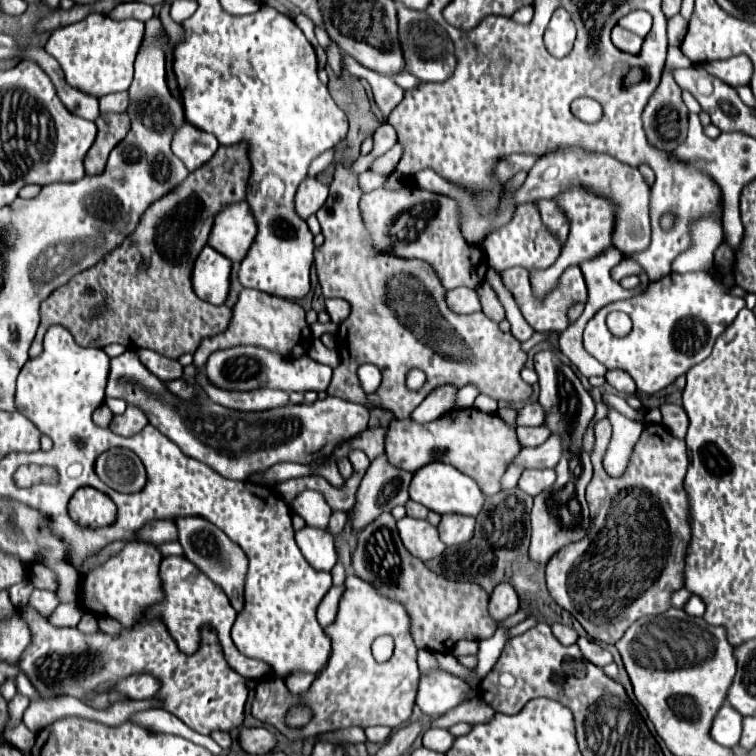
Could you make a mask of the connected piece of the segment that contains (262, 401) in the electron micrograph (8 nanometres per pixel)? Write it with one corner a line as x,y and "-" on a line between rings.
201,377
199,381
209,399
215,403
221,403
227,409
233,411
269,411
277,407
285,407
289,403
289,395
283,391
217,391
217,387
209,387
209,381

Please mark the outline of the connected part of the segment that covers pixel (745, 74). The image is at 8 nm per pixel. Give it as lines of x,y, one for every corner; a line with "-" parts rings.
737,55
729,61
717,61
717,63
705,63
705,71
719,77
731,87
747,85
753,75
753,63
747,55

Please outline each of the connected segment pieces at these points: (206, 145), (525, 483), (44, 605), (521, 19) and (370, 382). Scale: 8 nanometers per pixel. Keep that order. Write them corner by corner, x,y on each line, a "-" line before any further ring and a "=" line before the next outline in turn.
185,123
181,131
177,131
177,135
173,137
171,147
173,153
185,163
185,167
189,171
195,171
215,155
215,151
219,149
219,141
215,139
215,135
203,133
=
525,469
521,479
519,479
519,487
529,493
529,495
539,495
545,489
549,489
555,481
555,471
553,469
=
35,589
29,599
29,605
33,605
41,615
51,615
59,603
61,601
53,591
39,591
39,589
=
525,6
516,11
511,19
513,19
515,23
521,23
521,25
529,25
529,23
531,23
531,19
533,19
533,14
533,7
=
371,363
361,365
359,371
357,371
357,375
359,375
361,387
365,389
365,393
375,393
377,391
377,387
381,383
381,371
379,371
379,367
375,367

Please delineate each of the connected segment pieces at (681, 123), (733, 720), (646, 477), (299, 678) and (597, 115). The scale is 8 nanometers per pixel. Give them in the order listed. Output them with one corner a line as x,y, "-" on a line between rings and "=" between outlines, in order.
671,45
667,51
667,63
665,63
665,71
661,77
659,87
655,89
655,93
649,97
649,103
643,109
643,129
647,135
647,141
661,151
673,151
675,147
679,147
685,137
687,137
687,107
681,101
681,87
673,81
671,77
671,69
673,67
691,67
693,63
683,55
681,47
=
725,703
711,727
713,739
725,747
737,747
741,741
741,733
743,733
743,715
737,713
729,703
=
601,419
595,423
595,447
593,447
593,453
591,453
591,463
593,463
593,479
587,487
587,503
589,503
589,511
591,511
591,527
589,527
589,535
585,539
581,539
581,543
575,543
573,547
565,547
561,549
557,555
553,555
553,559
547,563
547,589
551,593
551,597
557,601
557,605
561,605
563,609
567,609
581,625
583,629
589,633
589,637
597,639
597,641
603,641
603,643
611,643
615,645
623,633
641,617
645,615
661,615
665,611
669,611
673,605
671,605
671,595
675,591
679,591
683,587
683,571
685,571
685,551
687,551
687,545
689,545
689,539
691,539
691,523
689,523
689,497
683,489
683,477
685,477
688,467
688,455
686,443
683,439
677,439
673,437
663,425
655,425
655,423
645,423
643,427
643,433
633,449
633,455
631,455
631,461
629,461
629,467
627,471
619,477
619,479
613,479
605,473
601,461
603,461
603,453
609,445
609,439
611,439
611,423
609,419
=
289,675
289,679
285,679
285,683
287,683
287,689
299,697
303,691
307,691
311,687
313,679
315,679
313,675
=
581,97
575,101
575,109
571,109
575,117
579,117
581,121
587,121
587,123
595,123
601,119
603,115
603,109
601,105
595,101
595,99
589,99
589,97

